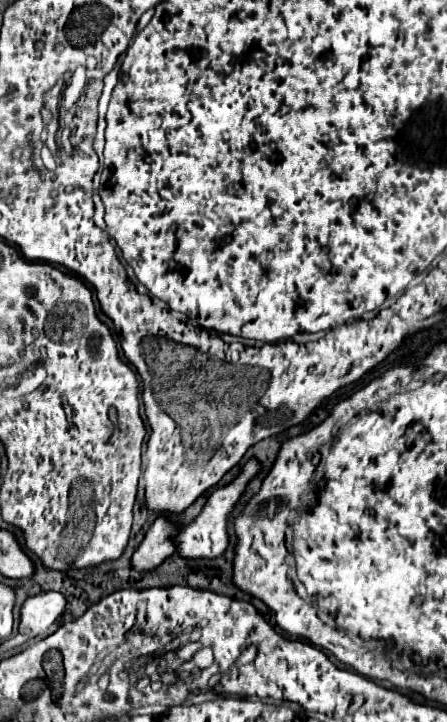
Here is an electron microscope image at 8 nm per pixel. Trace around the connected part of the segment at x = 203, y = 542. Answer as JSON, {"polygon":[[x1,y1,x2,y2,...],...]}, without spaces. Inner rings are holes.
{"polygon":[[249,460,249,462,243,466,241,474,239,474,231,484,227,484,227,486,223,486,223,488,217,488,217,490,209,496,209,500,207,500,203,512,201,512,191,524,187,524,187,526,181,530,181,536,177,536,177,548,179,548,179,554,181,554,181,556,185,556,185,558,217,558,217,556,221,556,221,554,225,552,225,548,227,548,227,544,229,544,227,522,229,522,231,514,233,514,233,508,235,508,235,504,237,504,237,500,239,500,239,496,241,496,241,492,243,492,243,488,245,488,245,484,249,482,249,478,253,478,253,476,259,472,259,468,261,468,261,466,259,466,257,460]]}

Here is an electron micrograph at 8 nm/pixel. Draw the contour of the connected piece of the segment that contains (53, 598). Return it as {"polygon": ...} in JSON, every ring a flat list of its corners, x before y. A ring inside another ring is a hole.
{"polygon":[[41,592,37,596,27,598,21,608,19,636,5,642,5,652,43,634,63,614,65,606,67,598,61,592]]}

